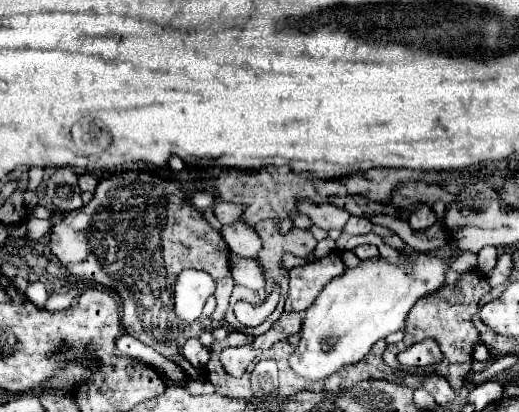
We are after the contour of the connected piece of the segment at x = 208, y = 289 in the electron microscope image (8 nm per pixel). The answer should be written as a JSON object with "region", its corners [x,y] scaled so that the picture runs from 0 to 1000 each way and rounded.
{"region":[[[356,653],[337,682],[337,760],[353,784],[376,779],[395,731],[414,711],[414,682],[403,663]]]}

